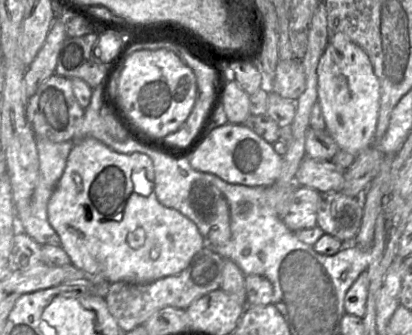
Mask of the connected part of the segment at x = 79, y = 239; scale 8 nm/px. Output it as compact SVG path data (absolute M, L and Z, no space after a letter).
M85 138L76 142L66 161L64 172L49 199L47 206L48 221L60 237L60 246L71 259L71 264L93 275L105 278L109 283L151 283L158 279L176 275L183 271L197 252L204 247L204 240L197 226L189 218L175 209L163 206L154 192L154 168L151 159L142 153L118 153L94 138Z

